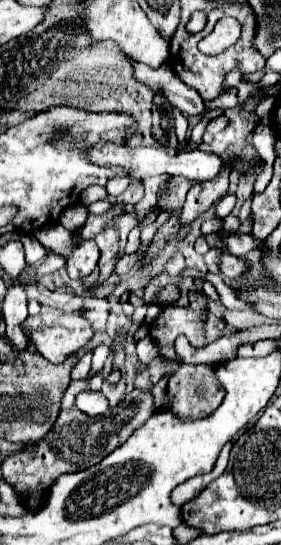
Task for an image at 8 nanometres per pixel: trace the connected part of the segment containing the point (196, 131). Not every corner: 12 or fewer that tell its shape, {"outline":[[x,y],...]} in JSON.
{"outline":[[223,110],[209,112],[192,130],[190,143],[181,150],[189,152],[197,148],[205,134],[205,124],[221,116]]}

